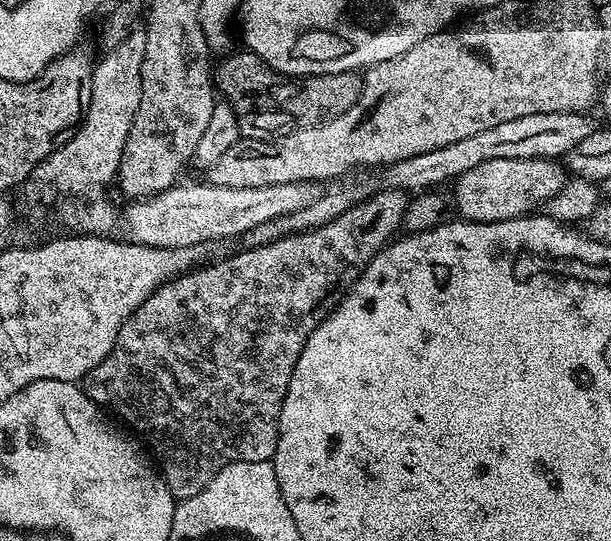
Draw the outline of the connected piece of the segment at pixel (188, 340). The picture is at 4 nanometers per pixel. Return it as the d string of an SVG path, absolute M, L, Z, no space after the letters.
M379 189L376 196L361 201L356 207L344 211L340 219L332 219L332 223L324 227L316 227L303 233L293 233L284 239L276 239L276 243L268 243L264 247L243 248L242 253L228 258L227 261L218 261L215 265L203 264L193 271L185 272L163 283L120 327L110 354L95 369L86 374L84 388L87 395L103 410L109 411L119 422L127 421L128 424L135 425L150 440L156 461L156 456L158 456L160 476L165 481L175 502L187 501L192 499L192 495L200 495L200 491L204 491L204 487L212 483L214 476L232 463L270 461L273 458L278 442L280 411L294 374L294 368L306 346L306 340L310 338L318 324L330 314L330 310L358 282L358 276L365 271L373 257L386 248L395 234L402 229L404 213L408 211L411 198L411 194L404 189Z

